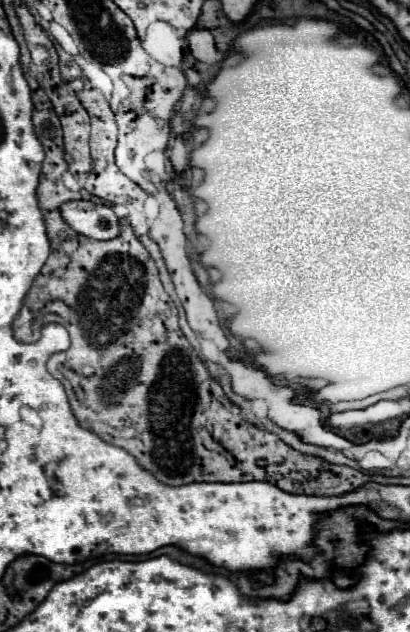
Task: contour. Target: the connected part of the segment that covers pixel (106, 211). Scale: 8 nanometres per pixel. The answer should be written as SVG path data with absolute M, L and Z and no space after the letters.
M70 200L60 208L64 222L78 234L94 240L110 240L120 234L120 220L110 206L90 200Z

